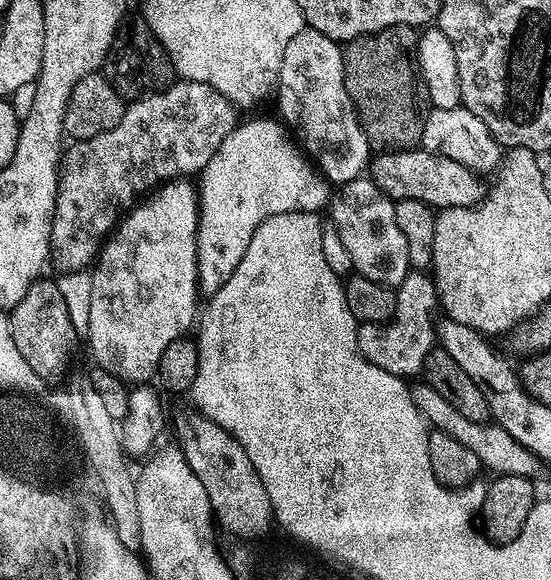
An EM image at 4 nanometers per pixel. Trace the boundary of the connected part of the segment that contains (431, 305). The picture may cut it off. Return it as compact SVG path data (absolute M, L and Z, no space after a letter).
M414 269L407 275L405 286L414 287L414 295L406 295L394 305L394 316L388 323L364 323L358 328L358 348L372 365L393 375L411 377L422 370L428 353L436 346L436 314L440 304L433 278L425 270Z

